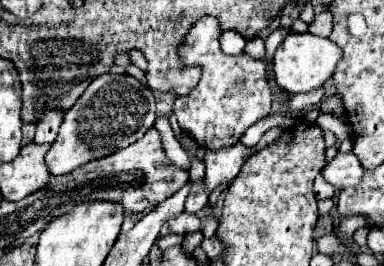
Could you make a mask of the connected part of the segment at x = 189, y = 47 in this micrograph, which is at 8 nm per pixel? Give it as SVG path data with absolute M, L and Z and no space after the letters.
M202 16L192 24L182 44L178 46L178 56L182 66L200 66L202 78L198 86L188 94L176 98L174 114L182 130L186 130L202 148L218 150L236 144L248 126L266 118L270 114L272 90L266 78L266 66L262 60L250 58L246 52L238 56L224 54L220 48L220 22L216 16Z

